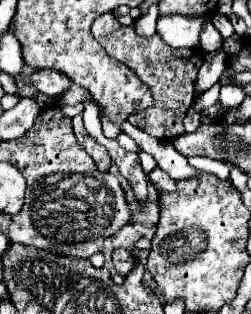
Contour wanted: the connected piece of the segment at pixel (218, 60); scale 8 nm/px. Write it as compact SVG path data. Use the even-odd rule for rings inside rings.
M206 53L204 57L204 65L198 73L198 81L196 81L196 93L204 93L206 89L210 89L212 85L216 85L222 77L226 69L226 53Z

